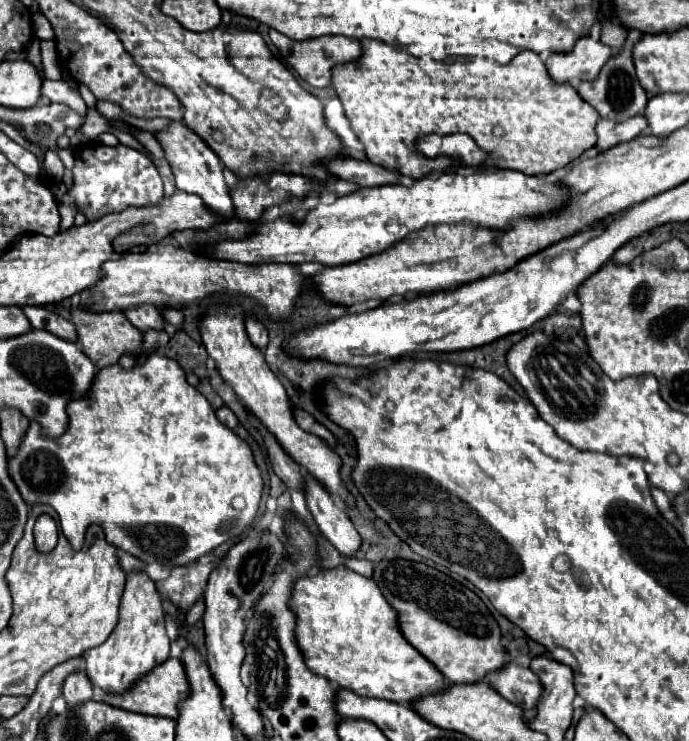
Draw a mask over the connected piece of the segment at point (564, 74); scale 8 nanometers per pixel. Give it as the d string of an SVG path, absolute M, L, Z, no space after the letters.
M584 37L576 43L576 51L572 51L572 55L550 55L546 59L546 69L554 83L576 85L580 81L594 81L610 57L610 47L604 47L592 37Z

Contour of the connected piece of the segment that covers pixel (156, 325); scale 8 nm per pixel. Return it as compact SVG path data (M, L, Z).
M132 307L132 311L126 311L126 315L128 315L128 321L136 325L136 329L140 329L142 333L148 329L162 331L166 325L162 311L156 307Z

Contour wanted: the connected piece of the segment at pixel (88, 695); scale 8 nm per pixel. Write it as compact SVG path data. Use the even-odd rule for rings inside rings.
M84 669L78 671L76 675L68 675L68 679L64 681L62 693L64 693L66 705L70 709L92 699L92 683L88 683L88 679L84 679Z

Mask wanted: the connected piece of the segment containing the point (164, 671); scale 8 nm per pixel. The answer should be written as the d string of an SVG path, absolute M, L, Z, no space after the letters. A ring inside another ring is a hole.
M170 657L160 667L156 667L156 671L152 671L152 675L146 675L140 683L136 683L136 687L132 687L132 691L128 691L128 695L102 695L102 701L110 703L114 707L126 709L126 711L134 711L134 713L178 719L178 703L186 701L188 697L190 697L190 683L186 677L184 663L180 659Z

